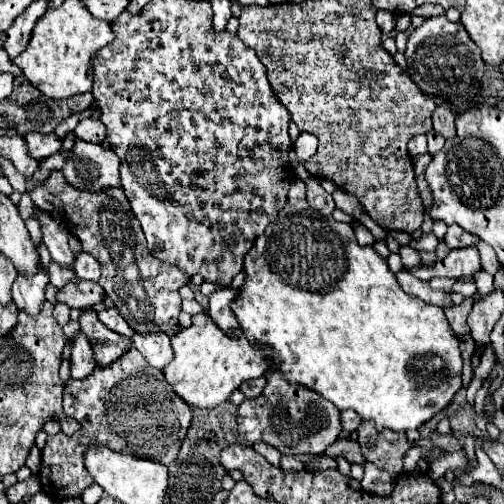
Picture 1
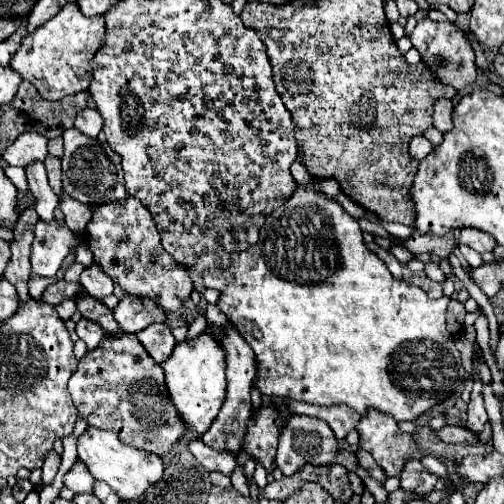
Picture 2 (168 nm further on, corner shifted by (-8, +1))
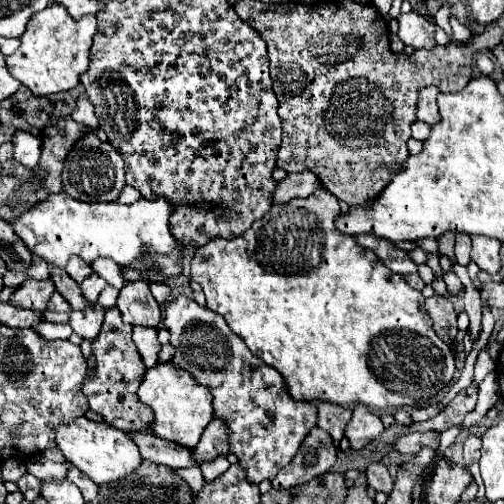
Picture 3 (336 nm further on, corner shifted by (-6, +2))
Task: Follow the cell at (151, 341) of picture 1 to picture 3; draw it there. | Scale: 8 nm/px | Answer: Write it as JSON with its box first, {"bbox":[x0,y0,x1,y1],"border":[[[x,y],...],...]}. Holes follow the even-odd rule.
{"bbox":[132,327,162,367],"border":[[[134,327],[132,339],[144,359],[146,367],[152,367],[158,363],[158,353],[162,349],[160,341],[158,341],[158,329],[154,327]]]}

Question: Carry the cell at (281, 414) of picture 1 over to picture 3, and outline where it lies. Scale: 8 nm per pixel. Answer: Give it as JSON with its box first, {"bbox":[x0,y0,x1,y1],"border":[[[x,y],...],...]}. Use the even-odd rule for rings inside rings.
{"bbox":[272,427,338,489],"border":[[[314,427],[302,441],[294,461],[290,461],[290,465],[272,479],[274,489],[290,489],[330,471],[336,463],[336,455],[338,451],[332,443],[332,437],[324,429]]]}

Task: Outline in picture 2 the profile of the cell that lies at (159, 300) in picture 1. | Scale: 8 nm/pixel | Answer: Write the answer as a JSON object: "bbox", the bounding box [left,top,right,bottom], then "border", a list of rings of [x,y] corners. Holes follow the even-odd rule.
{"bbox":[86,196,192,310],"border":[[[132,196],[110,202],[104,206],[94,206],[94,216],[86,226],[90,240],[88,246],[94,254],[94,262],[118,284],[126,294],[148,296],[164,310],[178,310],[182,302],[190,298],[192,280],[182,264],[172,260],[170,254],[160,244],[160,234],[152,222],[150,212]]]}

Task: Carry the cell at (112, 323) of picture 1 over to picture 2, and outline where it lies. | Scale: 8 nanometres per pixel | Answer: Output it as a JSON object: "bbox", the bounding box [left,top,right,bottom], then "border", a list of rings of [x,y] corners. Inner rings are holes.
{"bbox":[114,294,166,334],"border":[[[128,294],[114,308],[114,318],[120,330],[128,334],[136,334],[154,322],[166,322],[166,314],[156,302],[150,302],[150,298],[132,298]]]}

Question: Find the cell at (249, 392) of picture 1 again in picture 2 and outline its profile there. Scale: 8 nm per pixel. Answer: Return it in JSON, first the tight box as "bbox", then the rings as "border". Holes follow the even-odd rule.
{"bbox":[286,400,362,440],"border":[[[286,400],[286,402],[290,406],[290,412],[294,412],[294,414],[322,418],[326,424],[330,424],[330,428],[338,440],[342,440],[350,430],[354,430],[358,420],[362,418],[358,412],[348,410],[348,406],[316,406],[316,404],[294,402],[294,400]]]}

